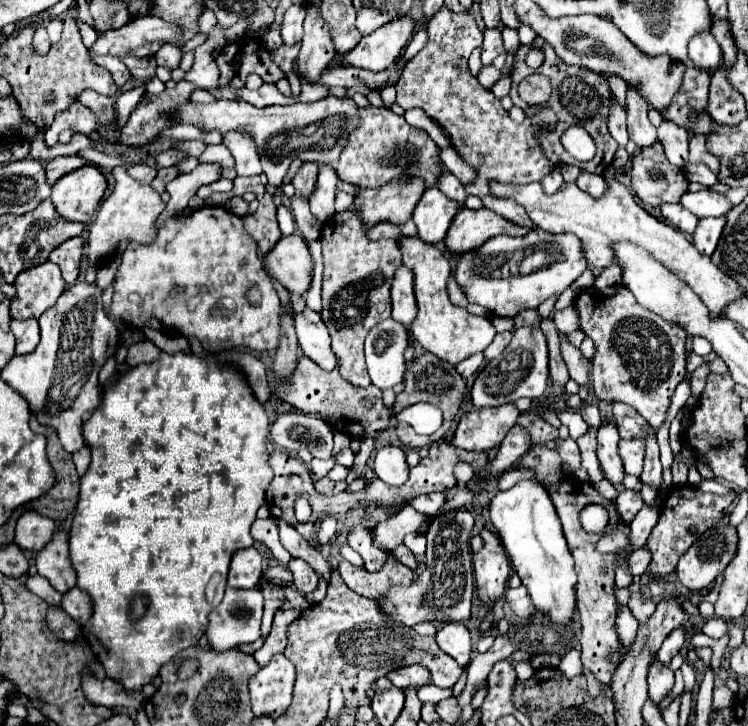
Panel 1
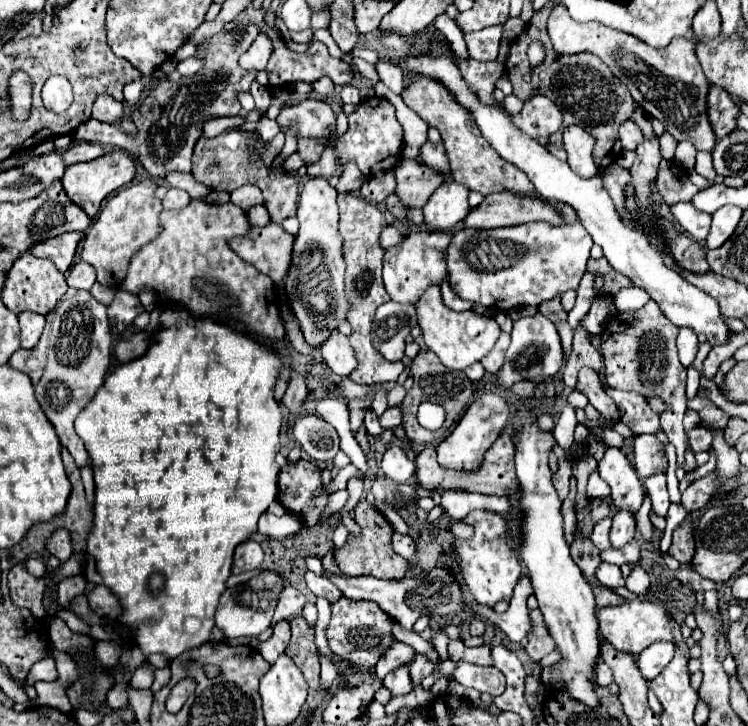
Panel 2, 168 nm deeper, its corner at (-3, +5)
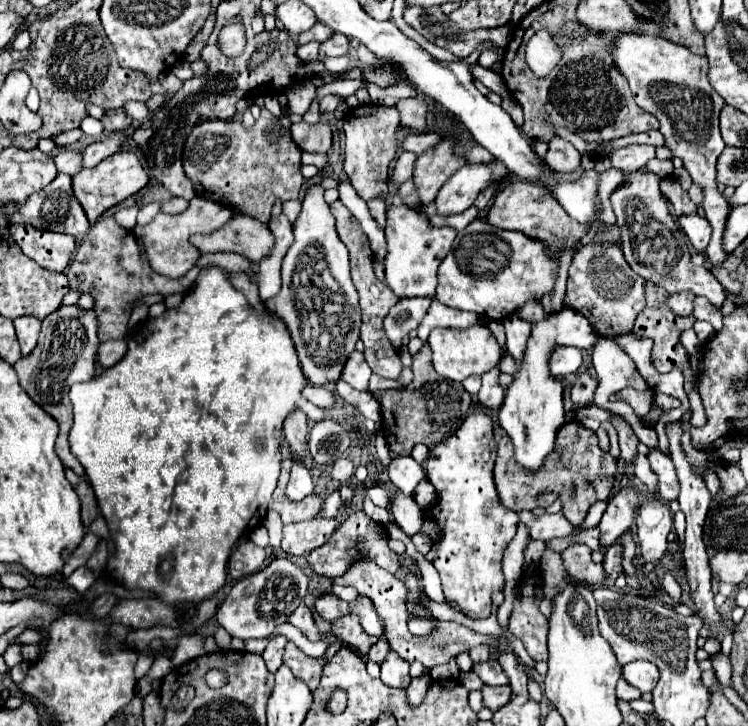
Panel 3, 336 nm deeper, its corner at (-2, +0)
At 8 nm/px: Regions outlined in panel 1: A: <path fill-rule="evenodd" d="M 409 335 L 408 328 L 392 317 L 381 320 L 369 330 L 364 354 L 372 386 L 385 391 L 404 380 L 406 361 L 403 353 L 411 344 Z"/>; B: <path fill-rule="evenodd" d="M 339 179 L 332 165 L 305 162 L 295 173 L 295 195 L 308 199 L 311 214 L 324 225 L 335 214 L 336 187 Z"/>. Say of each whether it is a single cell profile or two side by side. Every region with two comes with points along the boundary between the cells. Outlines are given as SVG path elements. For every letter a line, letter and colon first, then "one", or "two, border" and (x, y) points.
A: one
B: two, border (320, 165), (314, 187), (308, 198)

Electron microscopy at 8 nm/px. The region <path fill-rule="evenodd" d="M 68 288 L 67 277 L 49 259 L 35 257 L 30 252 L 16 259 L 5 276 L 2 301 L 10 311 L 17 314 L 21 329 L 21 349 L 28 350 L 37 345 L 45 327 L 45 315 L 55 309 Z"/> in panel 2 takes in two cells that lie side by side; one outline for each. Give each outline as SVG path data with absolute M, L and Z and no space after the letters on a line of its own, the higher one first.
M29 252L17 258L14 266L9 269L5 276L2 301L15 314L32 311L45 316L47 313L51 313L52 309L55 309L68 288L67 277L57 269L56 265L53 265L52 261L35 257Z
M32 311L17 314L21 329L21 349L32 349L37 345L45 327L45 316Z

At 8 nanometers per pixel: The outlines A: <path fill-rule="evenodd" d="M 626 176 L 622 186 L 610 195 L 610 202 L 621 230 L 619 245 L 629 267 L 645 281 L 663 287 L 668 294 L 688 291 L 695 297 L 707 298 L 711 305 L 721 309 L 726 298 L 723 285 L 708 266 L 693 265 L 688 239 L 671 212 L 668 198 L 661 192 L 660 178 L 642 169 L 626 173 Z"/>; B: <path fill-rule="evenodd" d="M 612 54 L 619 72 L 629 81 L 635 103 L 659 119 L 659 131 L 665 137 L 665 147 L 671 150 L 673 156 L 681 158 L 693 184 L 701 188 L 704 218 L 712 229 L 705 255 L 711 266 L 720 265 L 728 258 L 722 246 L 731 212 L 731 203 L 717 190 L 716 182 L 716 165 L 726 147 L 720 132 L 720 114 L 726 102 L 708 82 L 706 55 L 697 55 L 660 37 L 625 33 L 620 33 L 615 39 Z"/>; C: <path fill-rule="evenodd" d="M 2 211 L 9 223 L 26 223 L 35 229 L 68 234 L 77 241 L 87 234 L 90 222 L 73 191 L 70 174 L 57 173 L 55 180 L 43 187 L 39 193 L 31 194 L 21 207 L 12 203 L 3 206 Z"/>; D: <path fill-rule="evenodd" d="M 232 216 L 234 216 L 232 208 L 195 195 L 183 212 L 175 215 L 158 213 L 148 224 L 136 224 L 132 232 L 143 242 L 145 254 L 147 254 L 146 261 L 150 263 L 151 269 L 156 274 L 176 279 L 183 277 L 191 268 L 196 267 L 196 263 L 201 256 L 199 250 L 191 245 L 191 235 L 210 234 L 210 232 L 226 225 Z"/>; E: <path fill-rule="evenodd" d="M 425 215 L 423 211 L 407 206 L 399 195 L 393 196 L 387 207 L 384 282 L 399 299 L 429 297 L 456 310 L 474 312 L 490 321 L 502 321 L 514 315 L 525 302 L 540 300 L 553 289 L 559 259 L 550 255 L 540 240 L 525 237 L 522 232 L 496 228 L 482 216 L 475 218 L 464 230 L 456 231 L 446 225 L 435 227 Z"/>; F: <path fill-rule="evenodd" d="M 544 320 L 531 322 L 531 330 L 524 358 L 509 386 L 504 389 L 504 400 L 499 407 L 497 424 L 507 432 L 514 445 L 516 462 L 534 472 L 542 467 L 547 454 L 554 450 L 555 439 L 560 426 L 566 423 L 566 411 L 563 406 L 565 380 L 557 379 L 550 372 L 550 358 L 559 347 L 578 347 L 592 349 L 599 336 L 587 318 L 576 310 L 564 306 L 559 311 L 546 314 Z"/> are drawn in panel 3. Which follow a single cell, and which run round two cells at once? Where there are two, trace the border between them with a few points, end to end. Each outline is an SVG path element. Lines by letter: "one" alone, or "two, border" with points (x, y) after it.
A: one
B: one
C: one
D: one
E: two, border (458, 231), (450, 243), (450, 248), (445, 257), (438, 265), (434, 298)
F: one

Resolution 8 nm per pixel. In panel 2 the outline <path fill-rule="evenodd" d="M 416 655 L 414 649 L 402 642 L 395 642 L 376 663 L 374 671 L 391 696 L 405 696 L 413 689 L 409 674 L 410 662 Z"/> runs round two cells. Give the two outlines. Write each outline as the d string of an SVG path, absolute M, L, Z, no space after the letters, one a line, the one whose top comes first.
M395 642L392 646L389 646L388 651L376 663L373 672L382 681L394 669L399 669L400 666L410 666L410 662L415 655L412 647L402 642Z
M400 666L399 669L394 669L384 677L382 682L383 686L390 691L391 696L405 696L413 689L413 683L409 674L409 666Z

